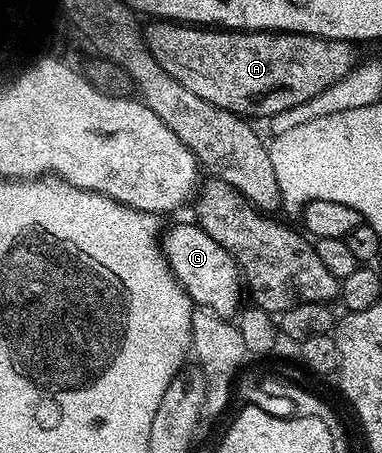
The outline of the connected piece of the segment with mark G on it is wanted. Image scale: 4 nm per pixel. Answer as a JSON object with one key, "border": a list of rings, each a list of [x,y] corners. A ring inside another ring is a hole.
{"border":[[[197,223],[174,225],[171,229],[169,226],[161,238],[161,243],[170,270],[185,287],[195,306],[212,309],[220,317],[227,319],[233,318],[239,312],[243,304],[242,293],[244,297],[243,273],[233,255],[224,247],[220,247],[220,243],[216,243],[216,239],[208,235],[208,231],[201,229]]]}

